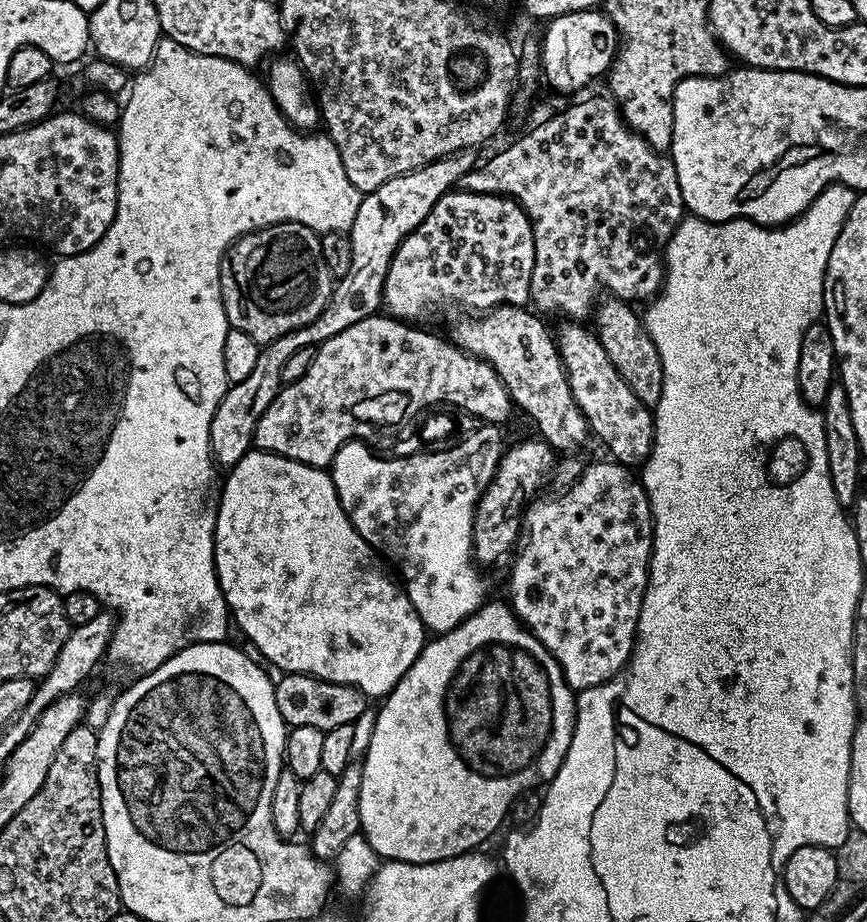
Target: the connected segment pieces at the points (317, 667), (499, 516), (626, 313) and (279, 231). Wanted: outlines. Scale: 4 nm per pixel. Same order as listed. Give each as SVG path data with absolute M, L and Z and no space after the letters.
M249 450L243 458L231 465L228 481L224 484L224 493L220 496L220 508L216 513L216 577L228 603L231 619L244 631L244 636L269 660L277 664L281 673L301 672L307 676L316 676L326 682L338 682L346 686L354 686L362 690L369 698L387 697L396 687L396 683L408 673L410 666L418 658L418 654L426 643L426 629L420 620L420 615L414 610L407 592L394 579L393 573L387 572L385 561L378 555L376 549L368 545L354 530L350 518L342 510L338 502L338 494L334 490L331 475L325 469L311 468L297 460L285 456L275 456L273 452Z
M539 438L524 440L521 444L516 444L513 448L511 445L507 449L506 463L502 462L497 466L494 478L488 483L476 504L472 527L472 550L477 565L496 564L508 551L511 553L517 547L522 536L522 525L526 520L524 503L535 488L543 486L547 476L551 477L555 473L557 467L558 453L545 440Z
M607 297L605 304L601 303L594 314L595 327L599 341L603 349L614 363L614 368L622 374L627 385L634 390L640 401L648 407L655 407L661 398L664 371L661 366L661 356L653 340L645 331L641 317L631 309L627 301L618 300L615 297Z
M291 220L285 224L263 226L257 232L247 232L230 245L220 263L220 293L229 325L250 334L256 344L263 346L282 338L282 334L290 334L314 322L328 305L334 287L332 274L321 256L320 239L313 228Z

